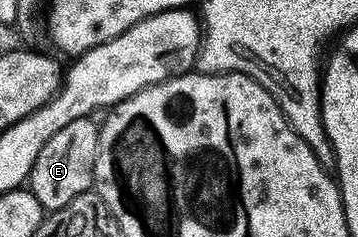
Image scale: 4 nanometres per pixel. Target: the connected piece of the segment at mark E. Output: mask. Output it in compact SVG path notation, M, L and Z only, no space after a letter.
M89 117L70 121L63 125L63 129L59 129L59 133L55 133L55 137L51 137L51 141L47 141L47 145L43 145L43 149L39 149L39 157L35 157L27 187L35 193L35 197L39 197L46 212L66 207L72 199L94 186L93 170L101 132L98 124L93 124L93 121Z

